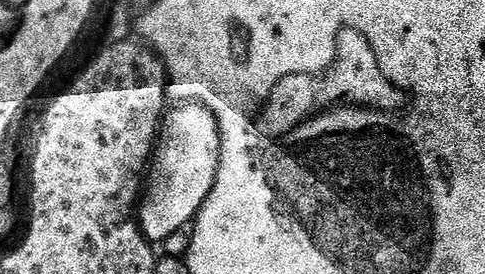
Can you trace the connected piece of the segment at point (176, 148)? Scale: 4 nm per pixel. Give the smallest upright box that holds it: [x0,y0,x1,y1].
[136,101,221,243]

